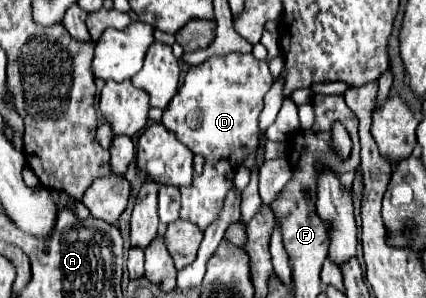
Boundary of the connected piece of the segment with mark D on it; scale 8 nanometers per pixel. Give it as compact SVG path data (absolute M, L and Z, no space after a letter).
M232 53L226 57L210 57L202 65L190 67L184 85L178 89L162 117L164 127L176 133L178 141L206 159L202 175L196 175L192 185L180 187L180 219L206 231L208 225L220 217L226 193L234 187L234 181L226 175L236 173L238 165L242 165L258 147L258 117L264 107L264 95L272 83L274 79L270 77L268 63L258 61L252 55Z

